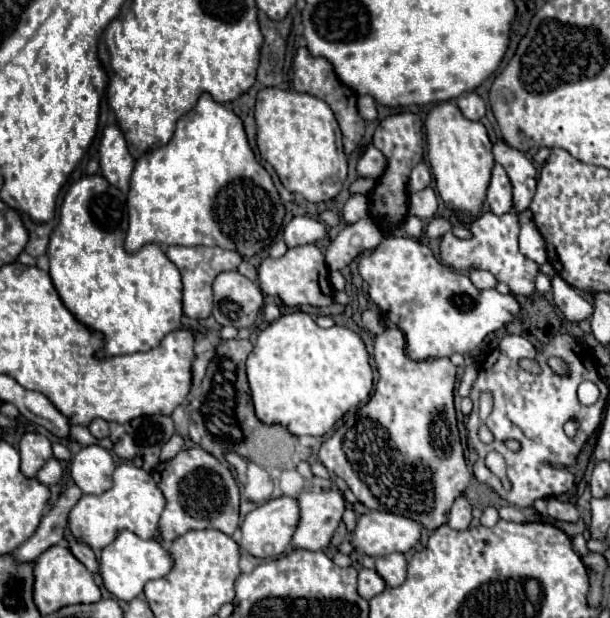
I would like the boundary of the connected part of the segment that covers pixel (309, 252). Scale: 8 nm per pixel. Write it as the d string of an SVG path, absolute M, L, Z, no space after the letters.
M314 244L290 248L282 258L270 258L270 256L264 258L258 268L258 282L264 294L270 294L270 296L278 294L280 300L292 308L304 306L304 304L324 308L334 302L332 298L334 290L330 286L324 254Z

